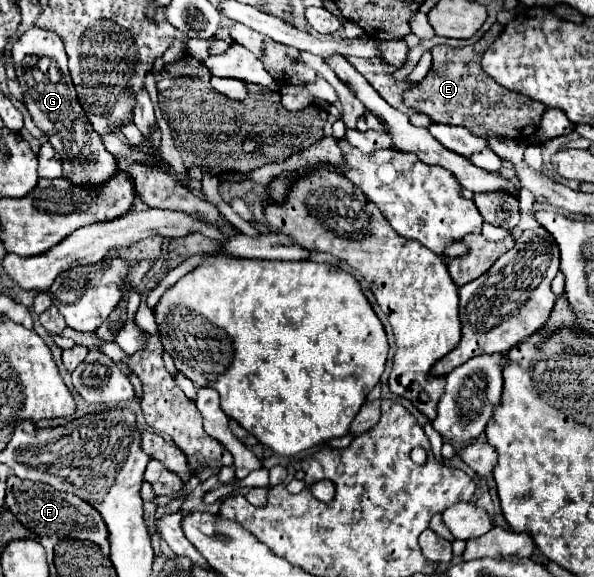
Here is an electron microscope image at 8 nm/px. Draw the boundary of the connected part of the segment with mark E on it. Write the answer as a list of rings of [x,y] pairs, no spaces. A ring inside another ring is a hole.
[[[486,36],[476,44],[464,48],[434,46],[432,48],[434,62],[430,66],[428,76],[420,80],[414,88],[404,92],[404,104],[408,108],[414,108],[416,112],[428,114],[430,118],[434,118],[434,122],[460,124],[478,136],[496,134],[496,136],[518,138],[518,140],[530,138],[538,130],[546,106],[518,92],[506,90],[494,78],[484,74],[480,66],[482,52],[486,50],[484,42]]]

